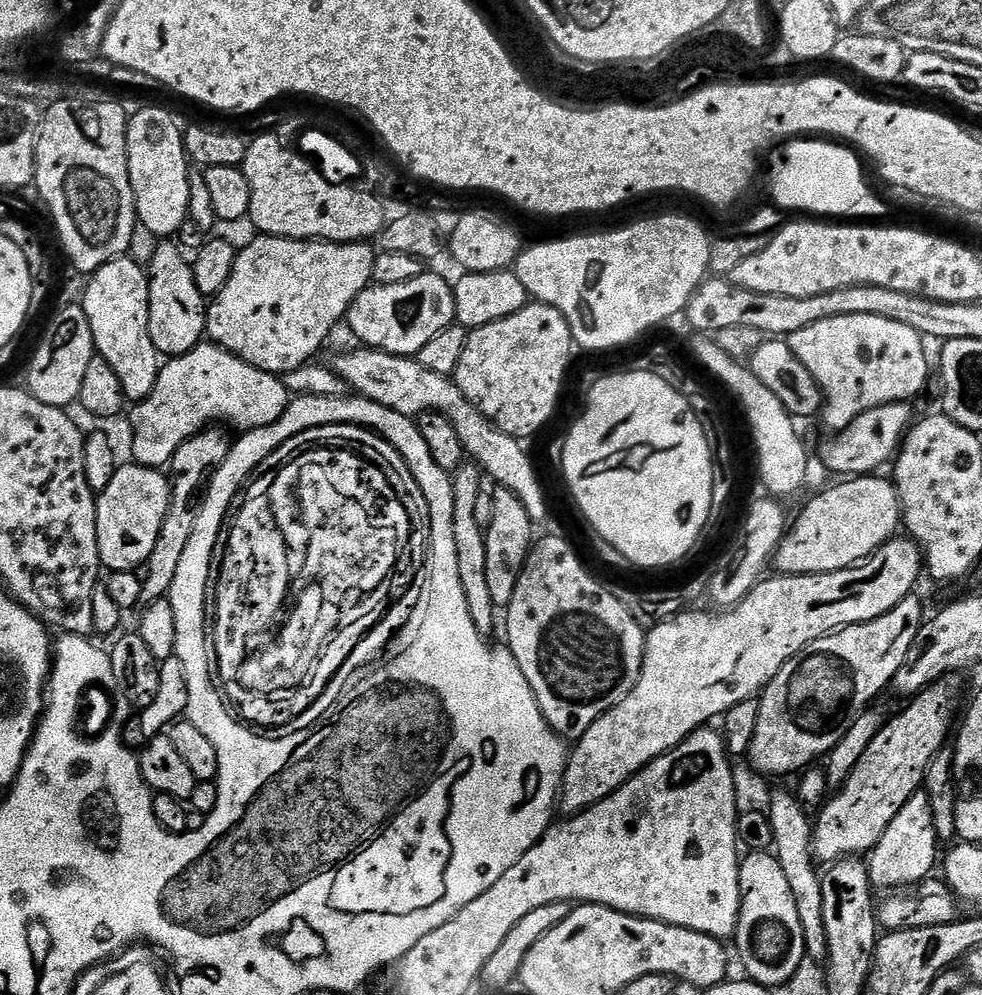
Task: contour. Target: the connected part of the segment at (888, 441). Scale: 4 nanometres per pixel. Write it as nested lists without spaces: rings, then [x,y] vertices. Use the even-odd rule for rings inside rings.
[[[908,402],[899,404],[883,404],[877,408],[871,408],[869,412],[863,412],[858,418],[854,418],[852,424],[841,428],[836,436],[824,449],[820,456],[824,464],[832,472],[844,472],[849,477],[867,476],[881,471],[884,463],[895,457],[910,425],[913,423],[913,405]]]

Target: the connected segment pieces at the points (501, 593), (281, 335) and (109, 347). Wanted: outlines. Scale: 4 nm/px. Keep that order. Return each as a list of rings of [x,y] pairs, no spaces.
[[[502,487],[495,489],[492,496],[492,517],[486,520],[486,583],[490,585],[490,598],[498,606],[506,606],[514,598],[514,586],[524,569],[528,550],[534,543],[532,528],[534,521],[526,514],[526,506],[510,490]]]
[[[263,234],[255,237],[257,240],[249,242],[245,248],[241,247],[236,254],[234,270],[230,270],[230,278],[226,278],[226,286],[217,296],[211,297],[208,304],[208,327],[206,336],[211,343],[222,346],[228,352],[233,352],[238,358],[250,362],[250,366],[258,366],[258,370],[266,370],[277,374],[285,374],[296,371],[305,364],[315,361],[316,355],[328,343],[328,335],[333,329],[334,324],[339,320],[345,319],[358,294],[366,290],[372,284],[372,271],[374,270],[374,258],[377,249],[371,243],[361,242],[359,244],[332,244],[329,240],[291,240],[285,236],[265,236]]]
[[[129,258],[111,260],[87,277],[82,307],[94,334],[96,351],[118,374],[125,401],[139,402],[154,390],[162,367],[160,352],[150,342],[148,273]]]

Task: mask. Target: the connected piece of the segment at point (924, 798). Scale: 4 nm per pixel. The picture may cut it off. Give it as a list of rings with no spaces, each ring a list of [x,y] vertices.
[[[921,790],[900,807],[898,814],[894,814],[894,822],[886,826],[886,834],[882,834],[867,857],[868,877],[872,879],[873,889],[907,888],[909,884],[929,879],[931,872],[928,871],[938,864],[936,847],[938,841],[934,830],[934,816],[930,810],[928,795]]]

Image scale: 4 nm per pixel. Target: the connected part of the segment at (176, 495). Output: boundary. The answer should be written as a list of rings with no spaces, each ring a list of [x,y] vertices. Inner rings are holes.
[[[224,426],[205,428],[203,432],[178,446],[170,465],[172,501],[146,565],[141,605],[147,606],[167,597],[174,582],[174,573],[178,571],[178,561],[182,559],[182,550],[186,550],[186,541],[194,531],[194,522],[198,522],[198,510],[202,510],[204,495],[208,493],[214,474],[218,474],[218,466],[226,462],[226,454],[230,454],[231,449],[230,432]]]

